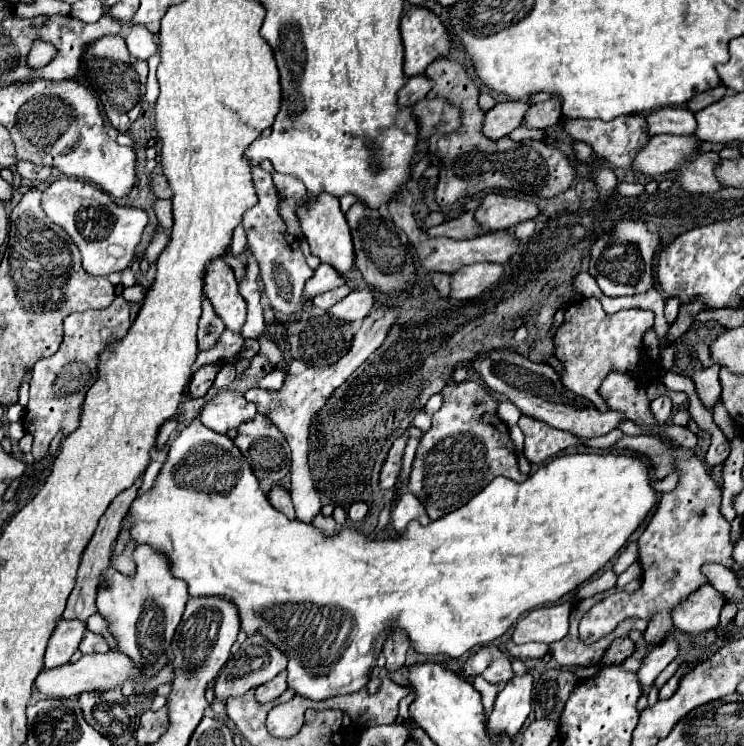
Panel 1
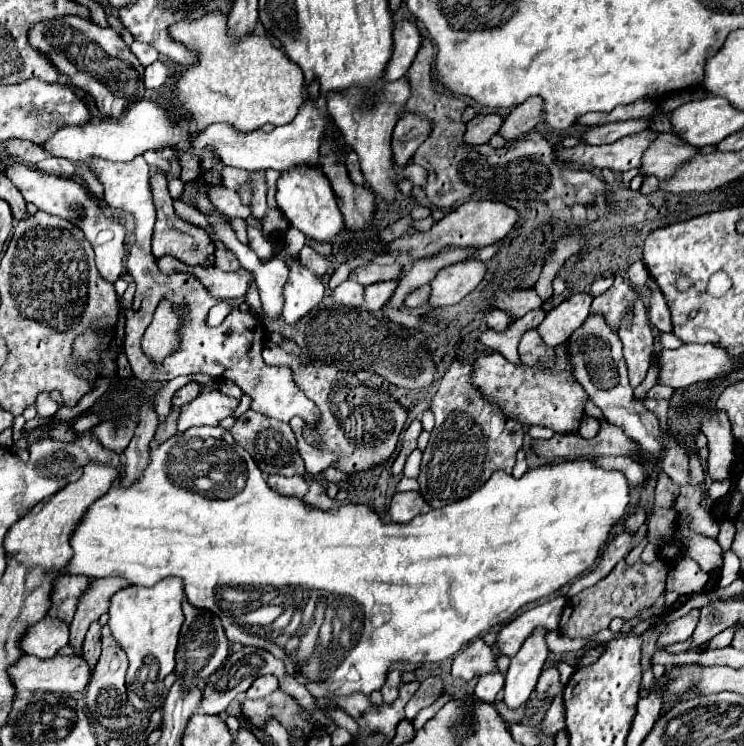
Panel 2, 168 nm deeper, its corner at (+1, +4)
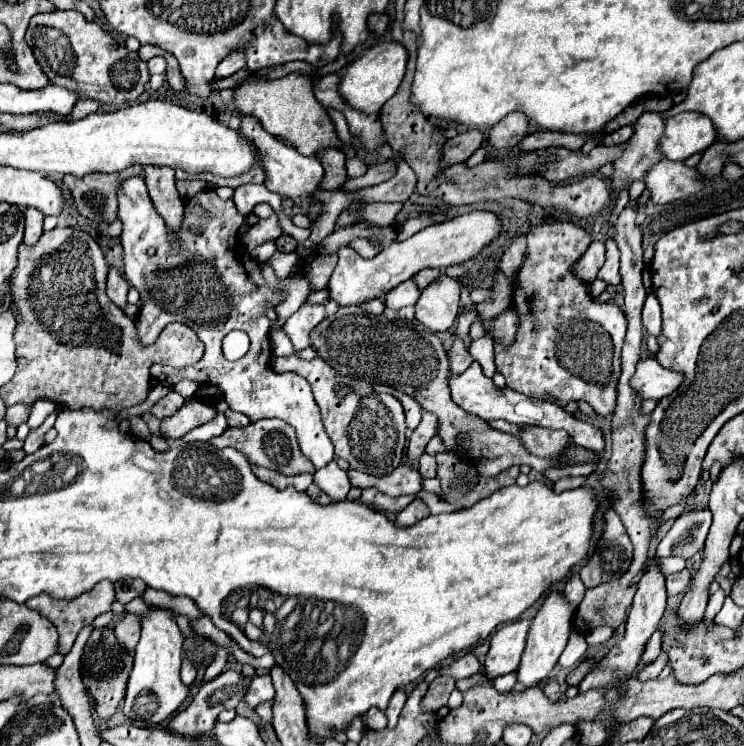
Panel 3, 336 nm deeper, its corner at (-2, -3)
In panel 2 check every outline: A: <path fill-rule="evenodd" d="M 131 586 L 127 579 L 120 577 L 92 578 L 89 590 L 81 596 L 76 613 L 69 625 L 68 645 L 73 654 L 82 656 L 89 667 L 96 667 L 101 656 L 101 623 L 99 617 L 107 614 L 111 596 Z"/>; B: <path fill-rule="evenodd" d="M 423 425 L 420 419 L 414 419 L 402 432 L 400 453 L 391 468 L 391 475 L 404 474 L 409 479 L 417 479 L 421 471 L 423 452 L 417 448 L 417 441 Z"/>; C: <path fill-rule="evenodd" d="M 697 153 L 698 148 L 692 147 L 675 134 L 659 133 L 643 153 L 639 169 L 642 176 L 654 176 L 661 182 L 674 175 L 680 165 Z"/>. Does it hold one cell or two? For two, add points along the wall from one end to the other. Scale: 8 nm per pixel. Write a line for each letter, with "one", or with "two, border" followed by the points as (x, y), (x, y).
A: two, border (98, 622), (93, 621), (87, 628), (82, 648)
B: two, border (416, 447), (405, 459), (401, 470), (402, 473)
C: one

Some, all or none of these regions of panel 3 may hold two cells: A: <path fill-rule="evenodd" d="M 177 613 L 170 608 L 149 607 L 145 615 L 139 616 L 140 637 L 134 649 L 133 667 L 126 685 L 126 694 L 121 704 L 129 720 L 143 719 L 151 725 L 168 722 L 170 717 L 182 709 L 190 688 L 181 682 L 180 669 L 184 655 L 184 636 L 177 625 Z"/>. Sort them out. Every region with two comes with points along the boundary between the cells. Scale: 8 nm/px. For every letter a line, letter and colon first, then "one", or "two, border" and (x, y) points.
A: one

